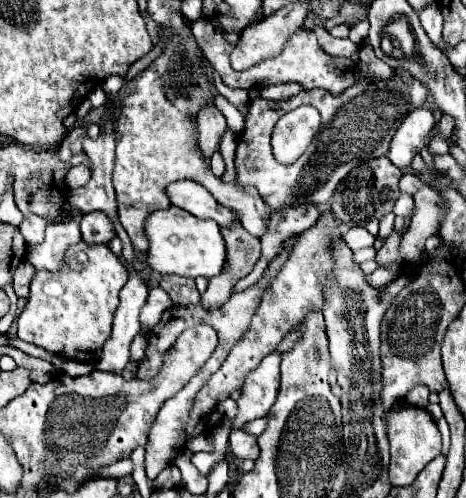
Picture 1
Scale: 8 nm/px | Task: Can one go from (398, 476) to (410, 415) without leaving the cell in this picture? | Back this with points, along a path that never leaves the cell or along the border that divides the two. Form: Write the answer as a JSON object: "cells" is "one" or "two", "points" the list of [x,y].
{"cells":"one","points":[[406,470]]}

